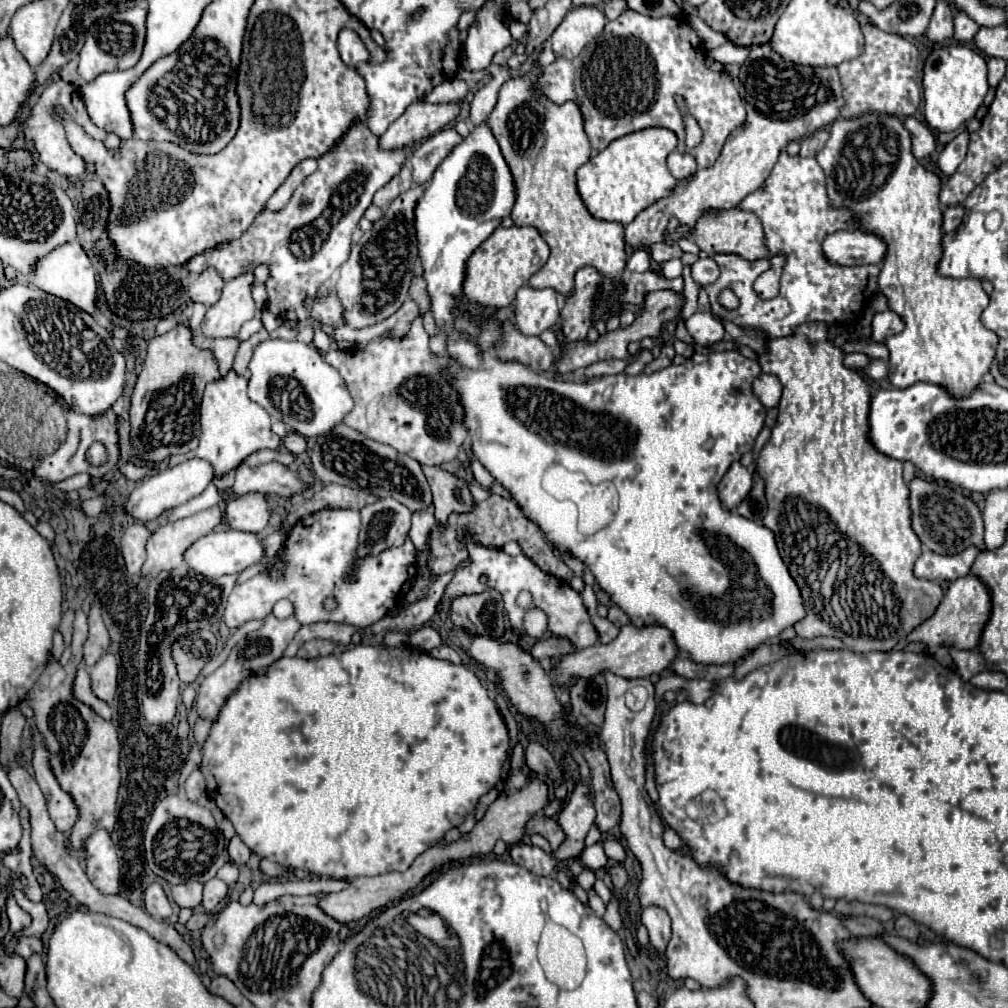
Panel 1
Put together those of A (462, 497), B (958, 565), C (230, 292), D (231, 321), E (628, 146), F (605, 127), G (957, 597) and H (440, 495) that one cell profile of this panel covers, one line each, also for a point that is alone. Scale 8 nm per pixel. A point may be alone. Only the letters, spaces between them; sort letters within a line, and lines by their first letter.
A H
B
C D
E
F
G

